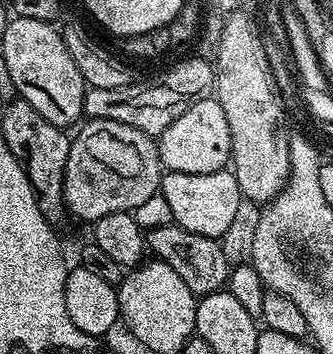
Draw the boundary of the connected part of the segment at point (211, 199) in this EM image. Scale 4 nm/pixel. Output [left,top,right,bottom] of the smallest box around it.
[160,171,242,238]

